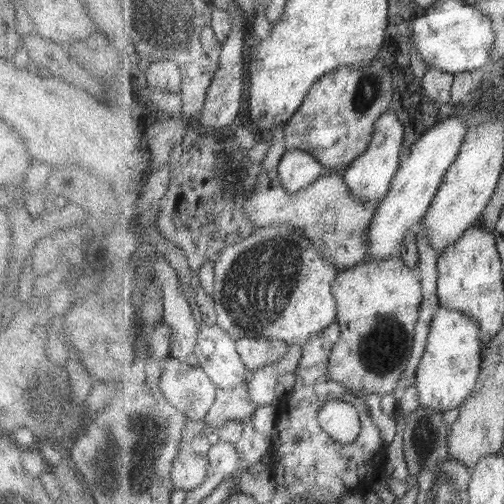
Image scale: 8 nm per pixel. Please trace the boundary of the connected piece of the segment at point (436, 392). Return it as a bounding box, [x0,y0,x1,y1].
[415,307,482,413]

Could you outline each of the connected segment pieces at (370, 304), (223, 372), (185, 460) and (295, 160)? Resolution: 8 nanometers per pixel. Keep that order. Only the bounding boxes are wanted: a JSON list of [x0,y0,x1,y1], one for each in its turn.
[[328,254,423,397],[195,324,254,389],[171,449,209,492],[278,149,325,192]]

